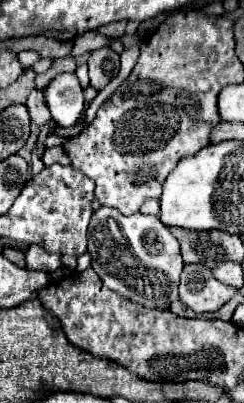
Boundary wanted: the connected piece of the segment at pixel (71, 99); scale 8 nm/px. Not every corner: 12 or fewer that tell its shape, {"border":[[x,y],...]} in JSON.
{"border":[[59,73],[45,89],[53,121],[71,127],[85,111],[75,73]]}

